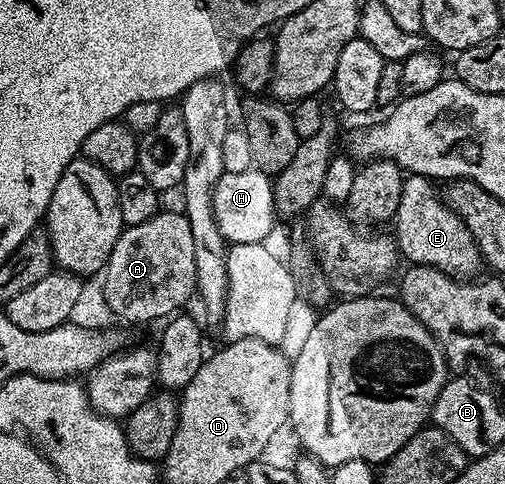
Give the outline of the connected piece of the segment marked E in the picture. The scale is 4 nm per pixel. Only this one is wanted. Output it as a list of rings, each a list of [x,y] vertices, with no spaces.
[[[406,175],[401,181],[401,193],[399,194],[399,206],[395,217],[397,232],[395,231],[395,243],[398,253],[402,257],[409,259],[410,265],[422,264],[431,266],[440,272],[446,272],[449,276],[458,278],[473,278],[478,275],[477,272],[483,268],[483,257],[475,238],[471,238],[471,230],[446,206],[442,193],[433,189],[434,181],[425,176]]]

